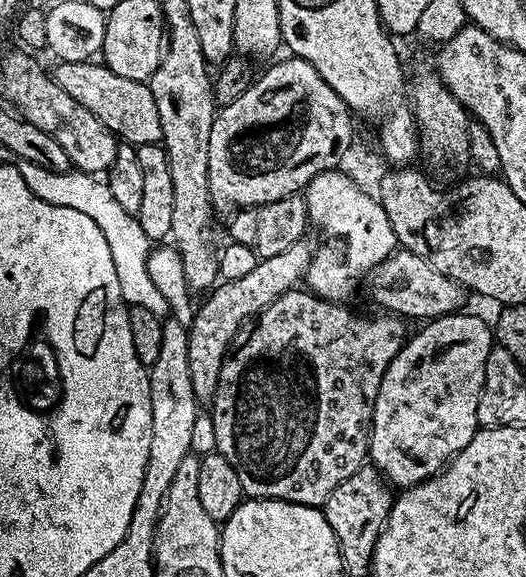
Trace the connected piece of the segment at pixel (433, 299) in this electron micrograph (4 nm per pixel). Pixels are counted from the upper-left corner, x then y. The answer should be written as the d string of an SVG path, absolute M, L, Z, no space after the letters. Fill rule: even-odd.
M397 249L378 264L370 273L372 279L372 299L381 303L385 312L399 315L405 320L420 319L427 321L443 315L459 312L464 303L466 289L458 281L451 279L446 273L438 273L430 261L418 257L414 253Z

